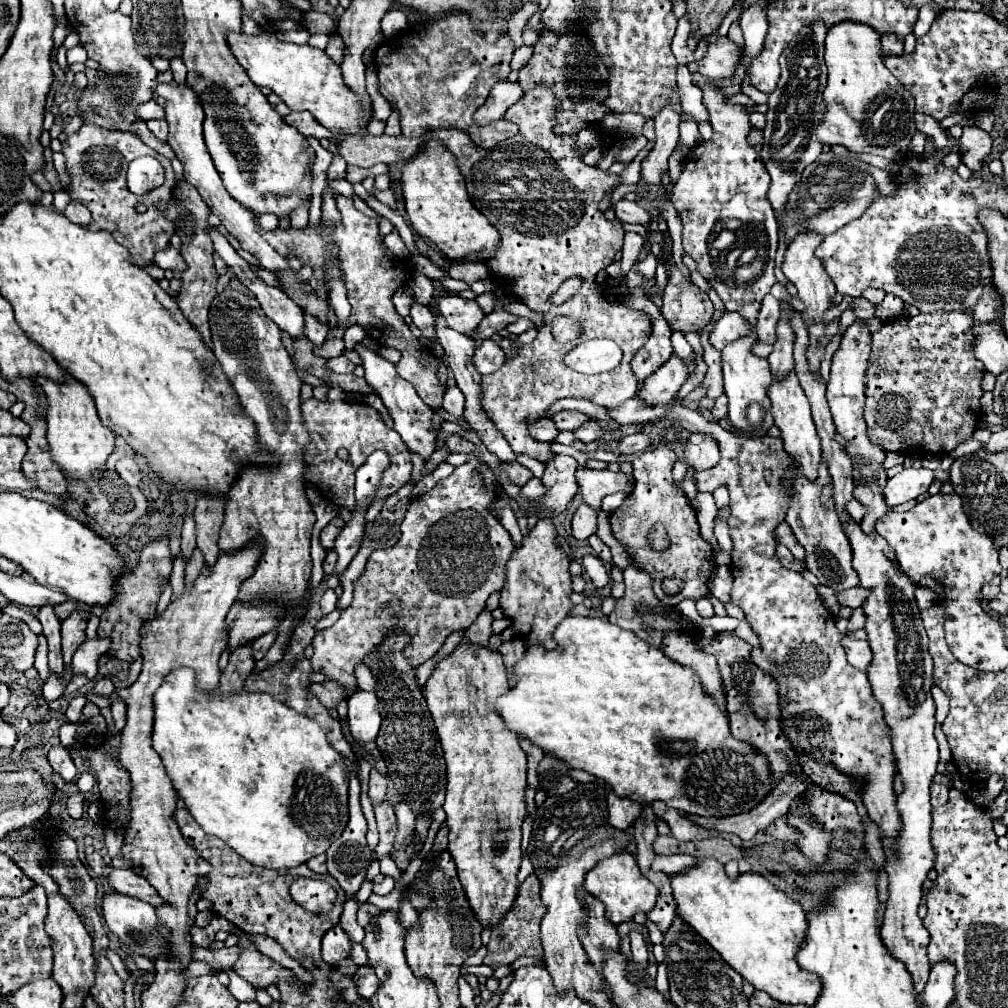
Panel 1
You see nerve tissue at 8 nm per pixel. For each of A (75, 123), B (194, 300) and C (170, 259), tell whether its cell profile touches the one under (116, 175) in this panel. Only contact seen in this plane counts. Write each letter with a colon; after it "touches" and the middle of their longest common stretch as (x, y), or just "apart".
A: touches (74, 132)
B: touches (162, 214)
C: touches (158, 252)

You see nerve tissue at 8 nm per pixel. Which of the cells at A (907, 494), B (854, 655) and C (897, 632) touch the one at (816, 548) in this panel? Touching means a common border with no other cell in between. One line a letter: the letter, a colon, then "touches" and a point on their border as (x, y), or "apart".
A: apart
B: apart
C: touches (851, 549)

